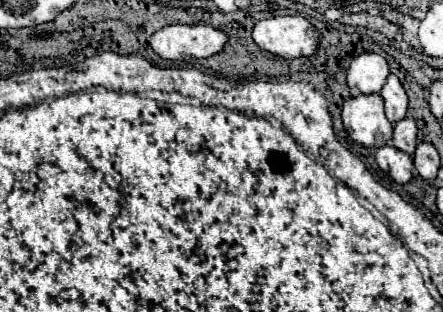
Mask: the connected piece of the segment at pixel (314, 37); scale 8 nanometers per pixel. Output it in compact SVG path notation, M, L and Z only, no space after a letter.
M276 16L260 20L252 30L254 42L276 56L312 56L320 48L320 30L304 16Z

